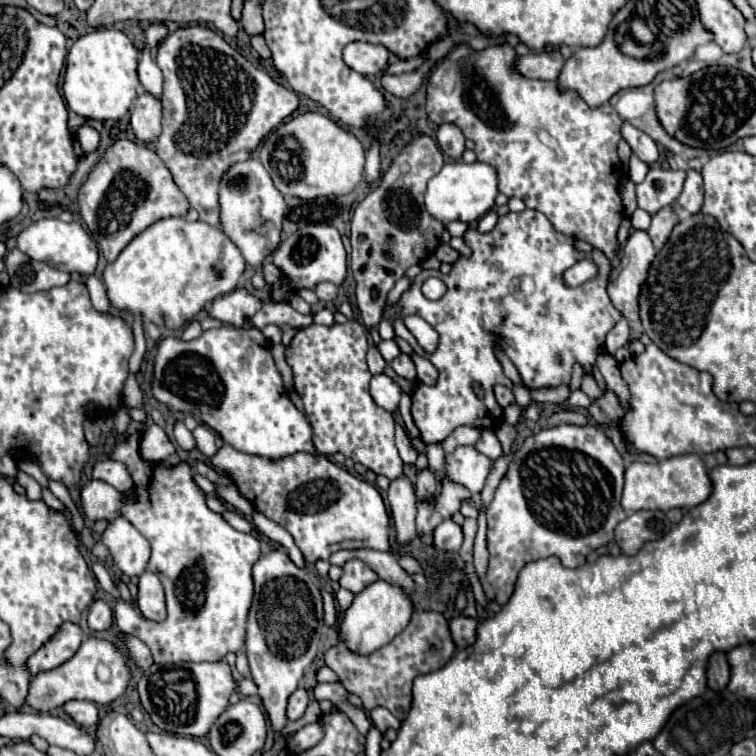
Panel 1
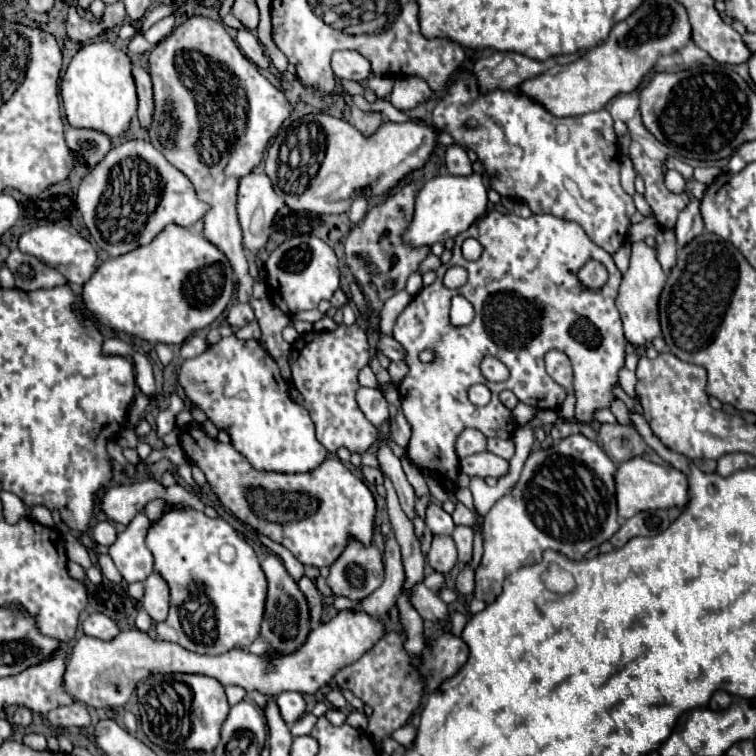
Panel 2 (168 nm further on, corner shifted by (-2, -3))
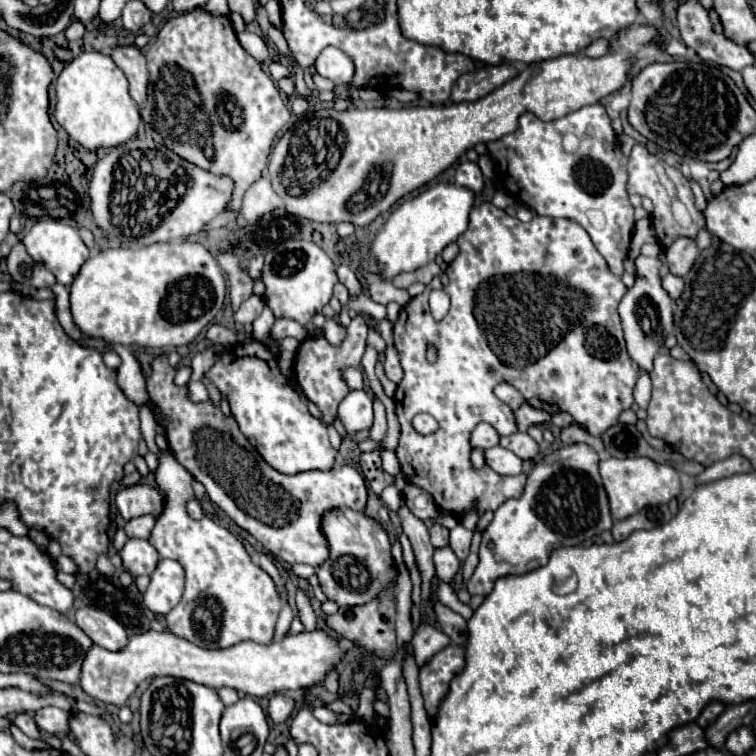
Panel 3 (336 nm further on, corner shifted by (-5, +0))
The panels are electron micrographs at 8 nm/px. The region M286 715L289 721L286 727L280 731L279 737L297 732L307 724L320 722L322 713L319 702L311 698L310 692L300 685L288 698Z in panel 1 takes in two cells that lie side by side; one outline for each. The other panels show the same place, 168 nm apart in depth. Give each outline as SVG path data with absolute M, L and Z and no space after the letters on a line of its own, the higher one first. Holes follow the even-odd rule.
M302 685L297 687L297 690L294 690L294 692L290 694L286 712L287 719L290 722L294 722L295 720L299 720L303 717L304 711L308 707L310 698L310 692L308 692Z
M310 698L308 707L304 711L303 717L301 717L299 720L295 720L294 722L288 721L286 727L280 731L279 737L283 737L283 735L292 732L297 732L297 730L301 730L304 728L304 726L307 726L307 724L320 722L321 715L322 713L319 702L317 702L314 698Z

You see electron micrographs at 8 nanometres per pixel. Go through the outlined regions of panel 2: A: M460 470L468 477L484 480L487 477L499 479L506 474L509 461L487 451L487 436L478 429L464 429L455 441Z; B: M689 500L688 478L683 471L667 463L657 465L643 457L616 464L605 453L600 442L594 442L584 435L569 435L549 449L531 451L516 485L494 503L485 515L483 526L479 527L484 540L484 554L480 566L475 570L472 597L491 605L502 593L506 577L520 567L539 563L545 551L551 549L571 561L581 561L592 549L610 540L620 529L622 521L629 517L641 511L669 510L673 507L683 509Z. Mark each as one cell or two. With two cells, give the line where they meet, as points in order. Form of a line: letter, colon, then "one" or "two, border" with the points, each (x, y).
A: two, border (486, 450), (474, 452), (459, 459)
B: two, border (618, 464), (614, 476), (615, 500), (617, 515), (621, 521)

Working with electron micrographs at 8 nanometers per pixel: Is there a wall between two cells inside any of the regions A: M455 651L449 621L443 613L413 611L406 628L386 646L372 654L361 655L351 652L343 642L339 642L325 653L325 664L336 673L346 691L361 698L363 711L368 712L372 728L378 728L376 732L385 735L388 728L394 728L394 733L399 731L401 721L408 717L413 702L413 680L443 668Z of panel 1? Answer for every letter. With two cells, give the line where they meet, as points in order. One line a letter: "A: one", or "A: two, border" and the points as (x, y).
A: two, border (368, 712), (377, 706), (385, 707), (400, 721)

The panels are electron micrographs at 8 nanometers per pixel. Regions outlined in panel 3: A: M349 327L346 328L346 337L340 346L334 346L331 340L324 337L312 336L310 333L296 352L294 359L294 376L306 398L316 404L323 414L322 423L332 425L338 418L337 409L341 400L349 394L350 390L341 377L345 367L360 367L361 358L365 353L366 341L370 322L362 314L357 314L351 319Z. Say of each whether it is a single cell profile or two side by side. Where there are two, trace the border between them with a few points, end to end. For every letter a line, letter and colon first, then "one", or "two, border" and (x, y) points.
A: one

